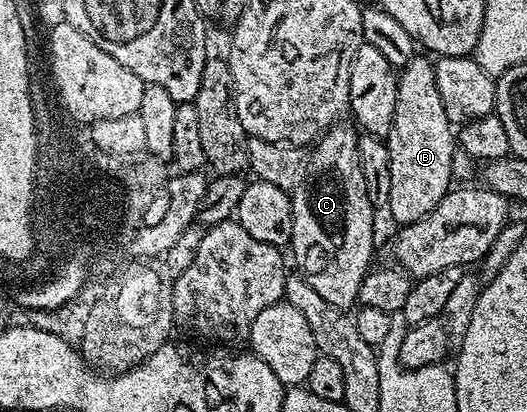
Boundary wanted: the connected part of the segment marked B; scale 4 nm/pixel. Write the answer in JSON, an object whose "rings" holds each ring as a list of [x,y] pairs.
{"rings":[[[412,57],[399,71],[396,80],[394,124],[386,139],[390,152],[390,200],[386,210],[387,213],[392,213],[396,224],[417,222],[425,218],[444,199],[444,195],[453,185],[454,126],[448,121],[446,108],[442,108],[442,96],[438,96],[438,84],[434,84],[434,62],[431,57],[428,58]]]}

